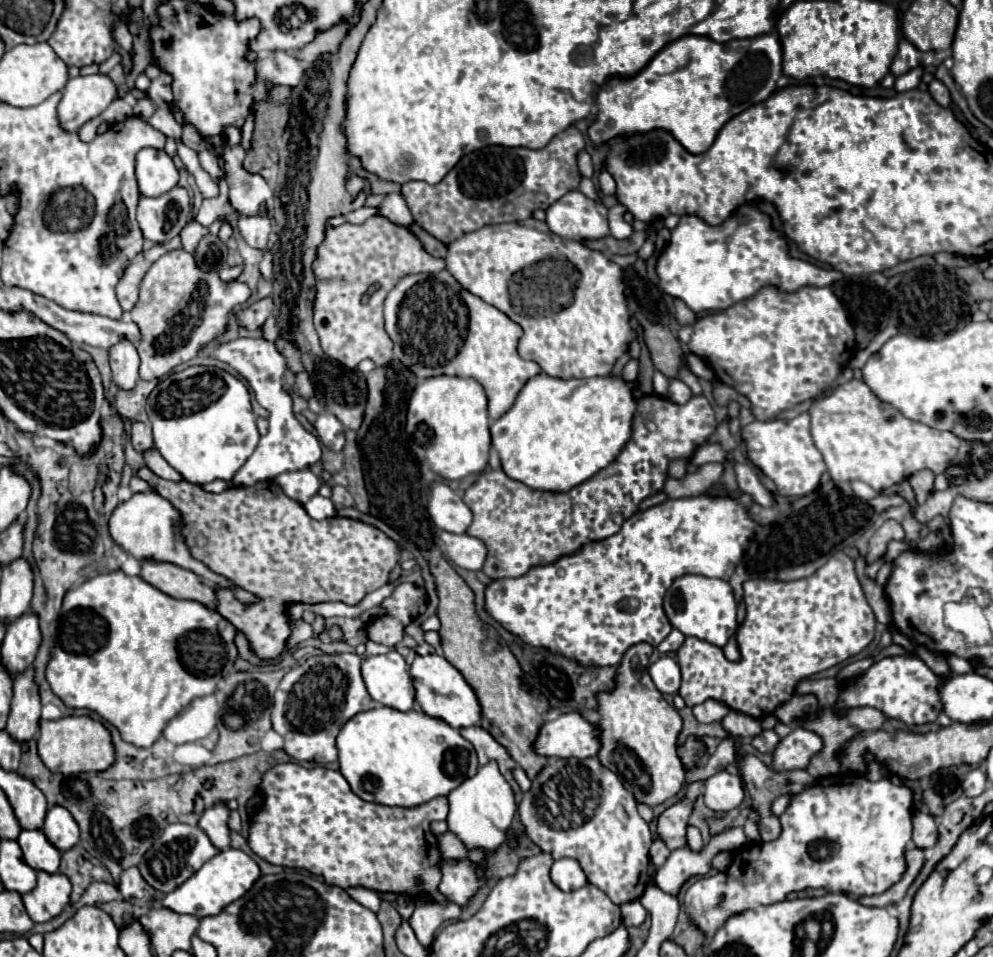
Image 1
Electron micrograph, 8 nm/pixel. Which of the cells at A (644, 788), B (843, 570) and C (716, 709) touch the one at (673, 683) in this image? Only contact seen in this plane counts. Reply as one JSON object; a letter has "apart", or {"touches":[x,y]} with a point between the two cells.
{"A":{"touches":[654,683]},"B":{"touches":[680,673]},"C":"apart"}

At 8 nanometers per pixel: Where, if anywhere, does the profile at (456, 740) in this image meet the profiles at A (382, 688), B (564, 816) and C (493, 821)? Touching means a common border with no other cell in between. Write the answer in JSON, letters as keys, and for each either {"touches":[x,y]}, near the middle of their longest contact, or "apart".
{"A":{"touches":[396,709]},"B":"apart","C":{"touches":[462,782]}}

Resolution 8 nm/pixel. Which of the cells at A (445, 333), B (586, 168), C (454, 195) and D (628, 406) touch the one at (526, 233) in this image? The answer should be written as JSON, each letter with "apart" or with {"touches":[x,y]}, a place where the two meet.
{"A":{"touches":[500,311]},"B":"apart","C":{"touches":[474,230]},"D":{"touches":[573,377]}}

